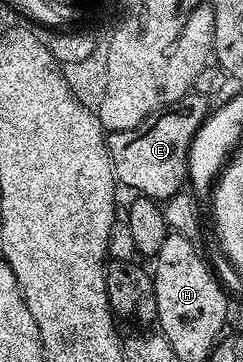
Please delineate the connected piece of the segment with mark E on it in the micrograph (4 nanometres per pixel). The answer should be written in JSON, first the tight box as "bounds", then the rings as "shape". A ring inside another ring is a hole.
{"bounds":[106,94,209,201],"shape":[[[189,94],[173,106],[149,116],[141,125],[124,131],[113,131],[106,136],[107,152],[120,184],[132,187],[135,193],[148,199],[166,201],[188,182],[187,158],[191,143],[209,114],[208,96]]]}

